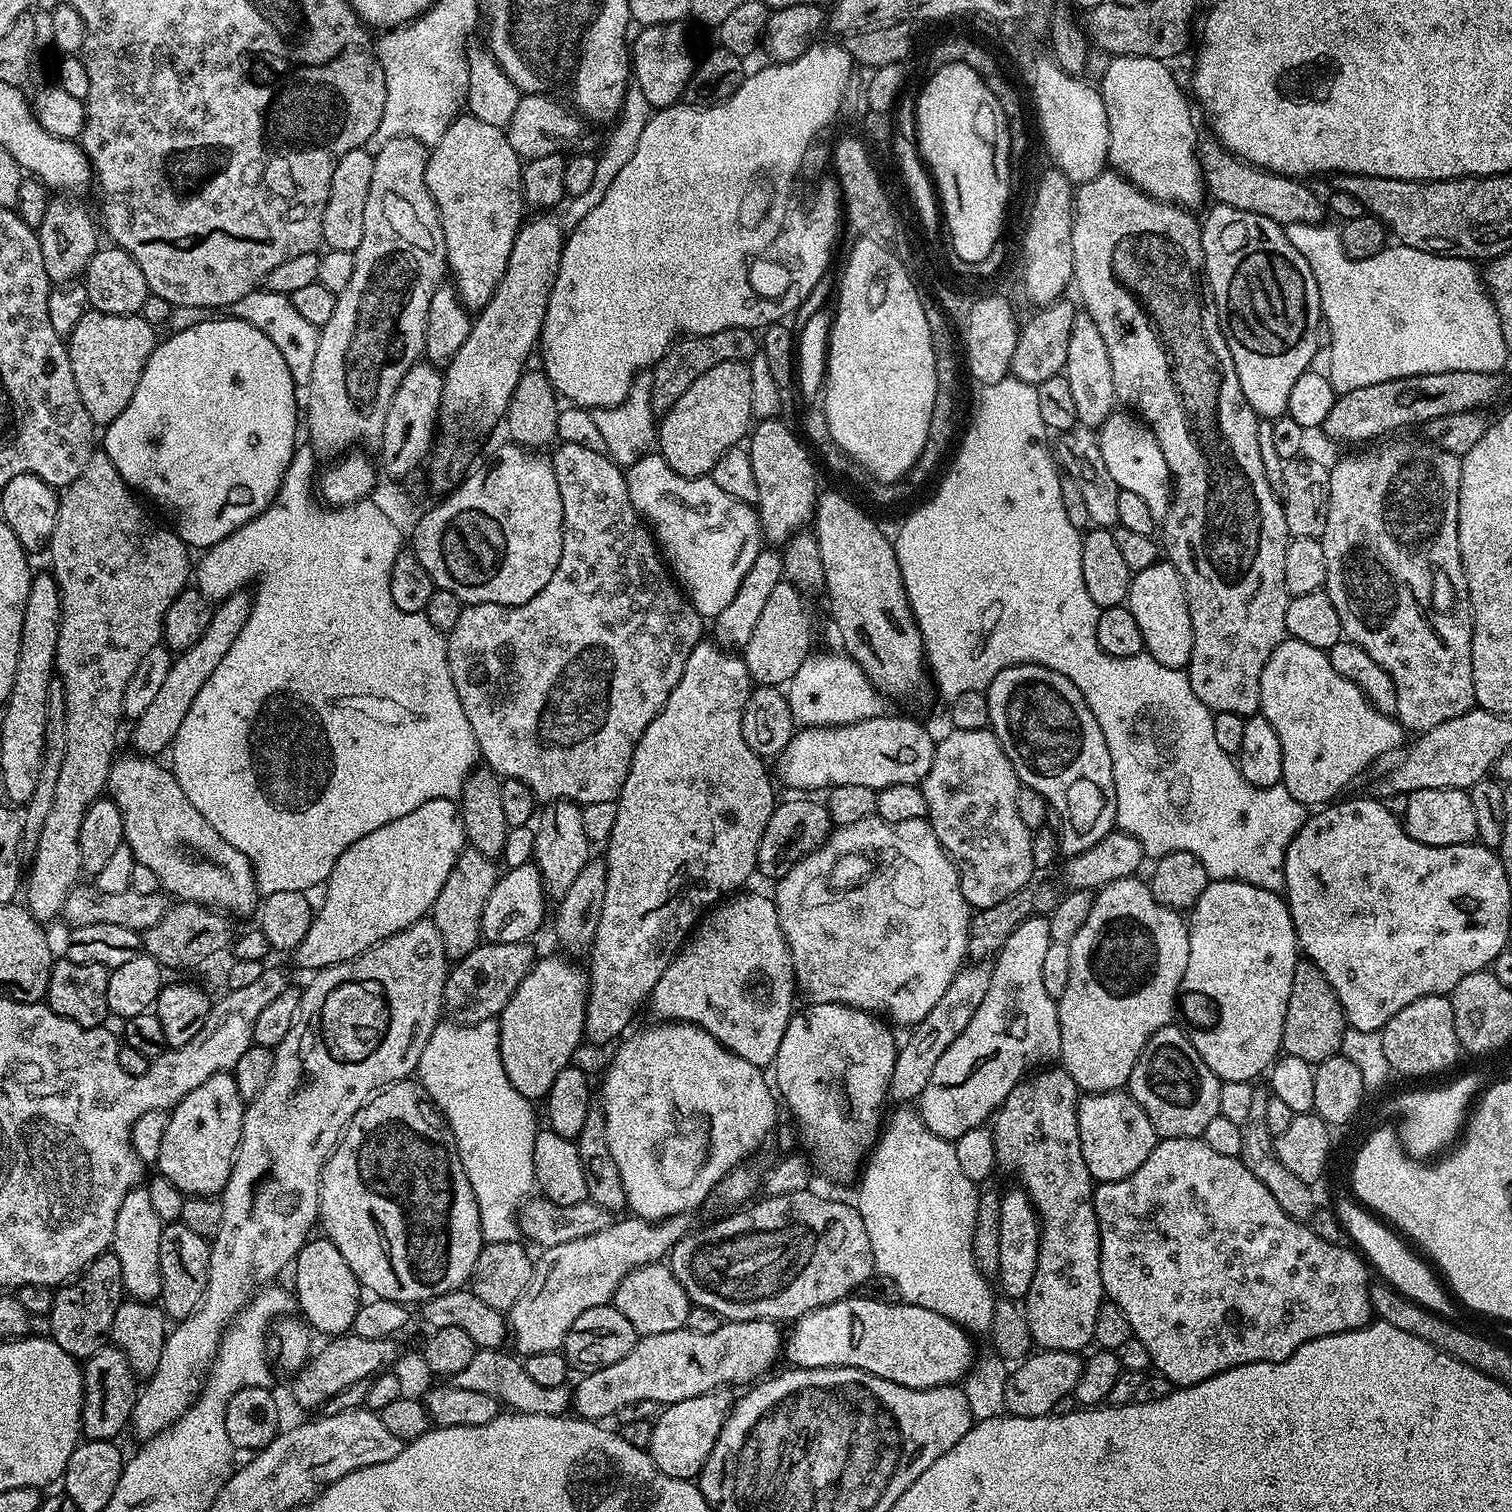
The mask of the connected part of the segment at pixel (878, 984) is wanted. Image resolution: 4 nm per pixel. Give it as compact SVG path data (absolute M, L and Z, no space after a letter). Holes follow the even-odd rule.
M875 815L862 818L858 822L850 822L849 824L841 824L833 827L832 831L828 833L828 839L825 840L822 846L805 852L783 876L775 881L775 884L776 892L774 891L774 899L776 901L778 922L782 928L782 934L788 943L788 949L794 962L796 987L799 995L801 997L805 996L805 1001L814 1004L845 1004L851 1008L857 1008L863 1012L870 1012L881 1018L887 1018L893 1025L914 1026L918 1022L922 1022L922 1018L926 1018L926 1014L930 1014L930 1010L934 1010L934 1005L937 1004L938 998L942 998L942 994L946 994L950 982L966 963L966 957L969 955L968 929L970 927L970 909L966 898L962 898L960 875L956 869L956 861L940 845L932 829L932 825L928 823L927 819L891 824L883 820L881 816ZM882 846L890 846L890 850L894 850L894 852L890 852L890 858L888 858L888 862L884 866L864 870L860 874L860 878L856 878L850 886L846 886L846 888L842 888L842 890L838 890L834 894L824 894L824 890L818 884L818 880L822 880L826 876L828 866L838 856L842 856L844 852L850 852L850 850L882 848Z

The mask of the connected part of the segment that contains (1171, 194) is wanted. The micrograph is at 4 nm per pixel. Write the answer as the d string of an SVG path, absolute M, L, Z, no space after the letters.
M1114 56L1107 62L1108 69L1098 81L1098 87L1106 106L1106 122L1110 126L1109 165L1155 200L1196 210L1206 200L1200 160L1196 156L1198 135L1196 136L1196 124L1192 121L1192 108L1188 105L1179 82L1172 77L1172 72L1168 69L1171 67L1163 60L1145 56Z

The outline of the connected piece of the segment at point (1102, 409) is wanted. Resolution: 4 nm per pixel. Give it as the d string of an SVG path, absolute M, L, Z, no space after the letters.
M1078 314L1074 318L1062 380L1068 383L1066 391L1074 398L1077 421L1085 429L1099 429L1100 425L1106 422L1106 418L1112 415L1118 401L1114 390L1114 374L1110 374L1110 356L1106 354L1106 344L1098 334L1098 326L1094 326L1087 314Z

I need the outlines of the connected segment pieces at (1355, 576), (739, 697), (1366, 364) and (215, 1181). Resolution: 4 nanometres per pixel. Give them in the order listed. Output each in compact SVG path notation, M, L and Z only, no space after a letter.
M1384 438L1379 441L1369 452L1364 452L1361 456L1348 456L1345 460L1340 460L1335 465L1331 465L1328 474L1328 509L1326 510L1326 530L1323 536L1319 537L1322 546L1322 554L1326 554L1326 578L1324 579L1326 591L1330 602L1334 602L1334 610L1338 610L1338 618L1342 622L1344 631L1343 639L1354 642L1394 678L1394 690L1398 690L1398 706L1396 707L1395 719L1399 720L1402 727L1409 733L1419 734L1426 730L1434 730L1434 726L1442 726L1442 722L1450 722L1450 718L1458 718L1458 714L1466 714L1476 704L1476 695L1474 694L1474 674L1472 673L1472 607L1468 601L1468 583L1464 577L1464 567L1460 557L1460 547L1458 546L1458 494L1460 493L1460 462L1461 457L1456 456L1453 452L1447 452L1437 448L1435 443L1419 444L1416 440L1396 440L1400 438Z
M701 639L700 643L690 650L690 658L686 658L686 666L682 666L682 678L678 678L678 686L670 690L670 698L666 698L666 706L652 719L650 726L638 738L638 746L632 755L630 770L626 774L626 782L622 786L616 800L618 806L618 822L614 822L614 830L606 841L606 899L602 901L602 918L598 918L598 930L594 934L594 942L587 957L586 971L588 974L588 1001L586 1002L586 1022L584 1035L596 1044L608 1044L619 1041L629 1031L628 1023L636 1016L640 1007L645 1007L651 997L658 978L670 966L672 957L680 951L686 937L696 927L698 921L713 906L721 903L729 894L735 894L745 887L752 872L757 871L756 855L758 842L762 842L762 830L766 830L766 822L770 822L770 814L778 803L778 795L772 789L773 777L764 769L765 761L750 746L746 746L746 738L742 738L742 714L746 710L746 702L750 698L754 682L746 670L743 655L722 648L711 639Z
M1328 222L1290 224L1284 228L1284 233L1290 238L1290 246L1306 258L1314 274L1322 320L1332 339L1332 365L1326 368L1326 375L1338 394L1407 376L1456 370L1500 372L1503 369L1510 350L1506 338L1502 338L1502 322L1488 295L1481 269L1473 261L1462 260L1459 256L1436 256L1399 242L1385 246L1374 258L1355 260L1342 250L1340 233Z
M231 1072L214 1074L214 1078L206 1078L202 1086L190 1090L190 1094L186 1094L186 1098L182 1098L182 1102L168 1112L166 1135L162 1138L162 1150L156 1159L159 1175L170 1178L170 1182L174 1182L185 1197L219 1197L228 1184L232 1161L236 1159L236 1150L240 1146L245 1107L246 1101L238 1094L238 1082L234 1082Z

